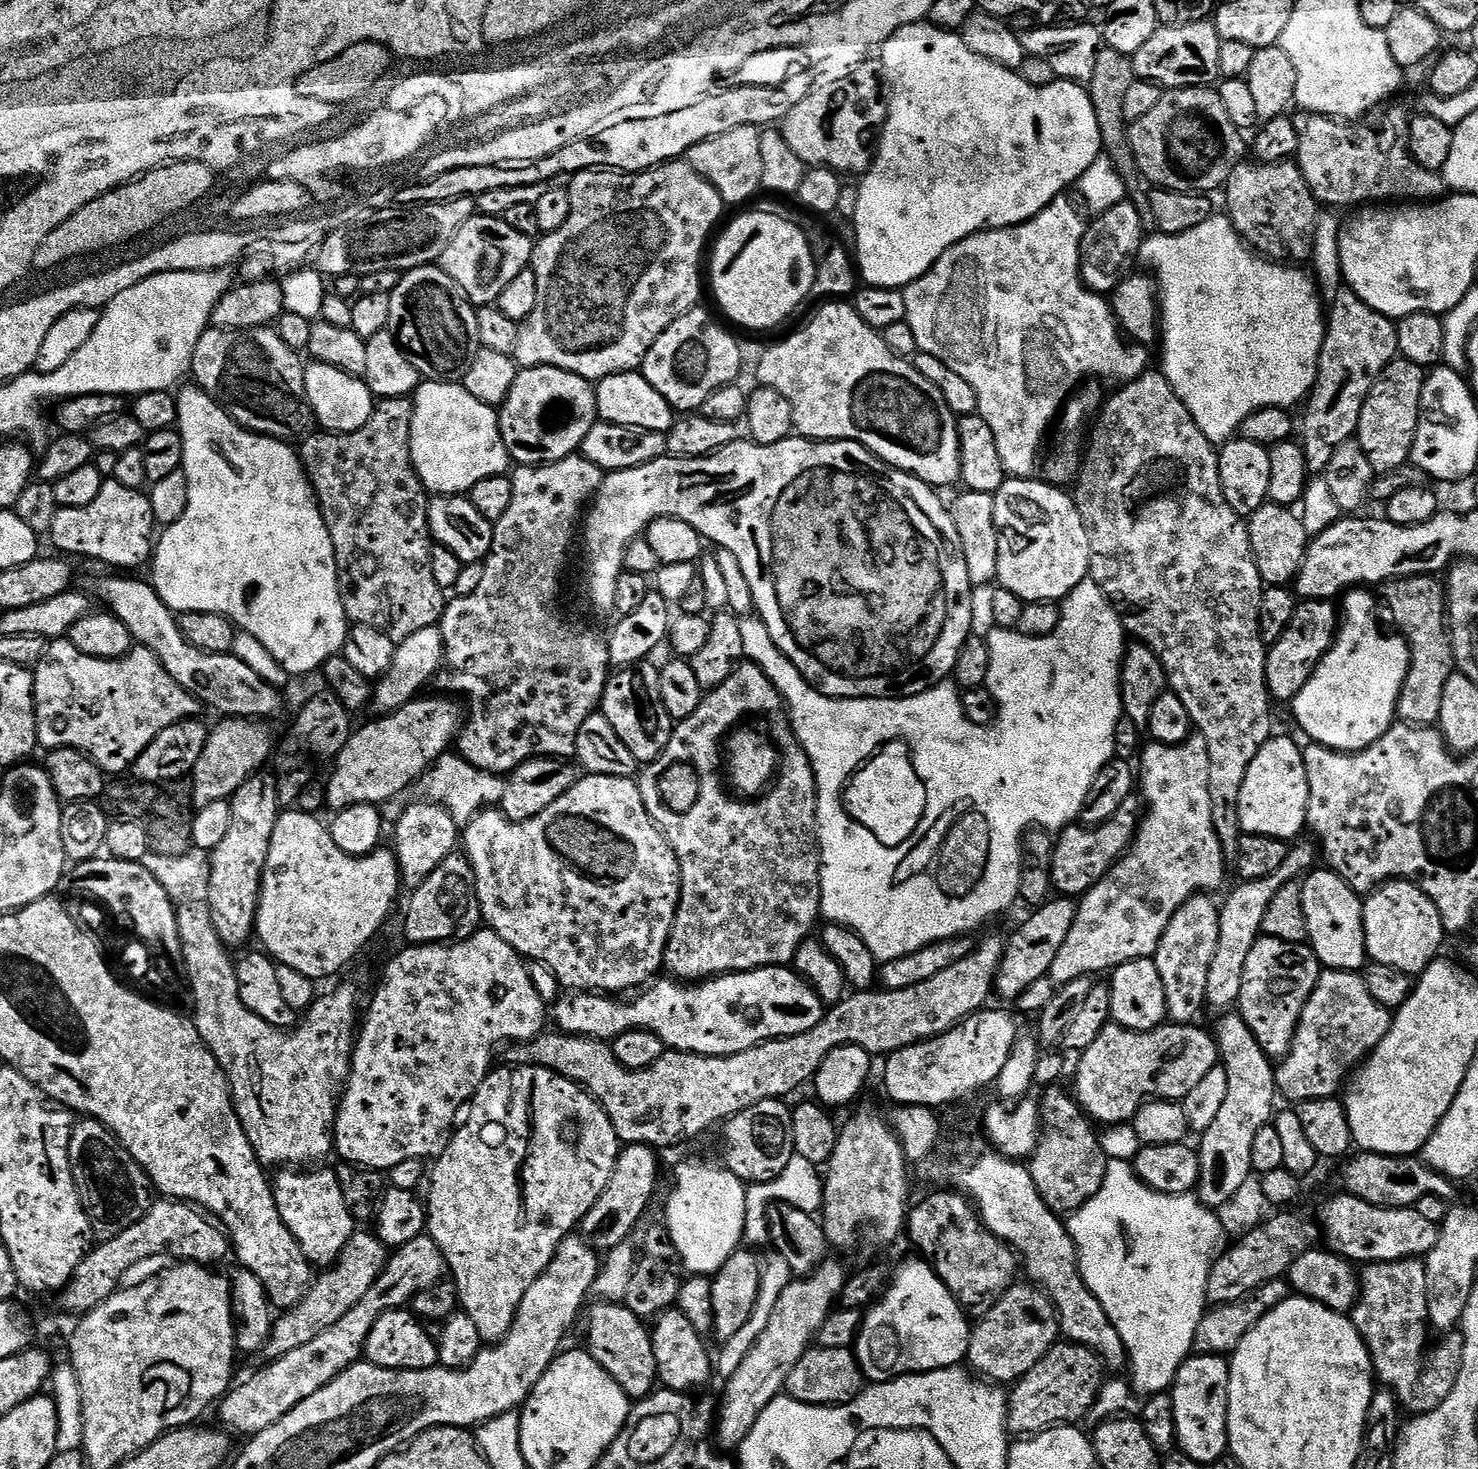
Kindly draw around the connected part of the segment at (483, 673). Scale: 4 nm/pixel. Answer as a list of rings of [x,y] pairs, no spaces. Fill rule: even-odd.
[[[573,454],[561,460],[555,460],[552,464],[520,466],[515,470],[517,472],[513,471],[511,473],[514,499],[510,502],[510,510],[506,510],[506,514],[502,514],[502,518],[495,521],[492,529],[492,551],[488,553],[483,561],[482,583],[479,584],[478,590],[474,590],[474,594],[456,596],[453,599],[453,604],[451,601],[444,609],[444,616],[441,618],[438,627],[444,639],[446,663],[440,669],[434,681],[435,687],[441,688],[437,688],[441,693],[455,694],[457,697],[468,696],[469,702],[472,703],[472,713],[469,716],[467,713],[460,729],[458,755],[470,766],[495,774],[513,772],[522,762],[538,756],[550,756],[557,760],[568,760],[575,757],[578,730],[582,730],[582,722],[586,722],[586,718],[590,718],[603,701],[604,688],[608,685],[610,675],[608,641],[605,633],[600,633],[598,629],[591,628],[590,625],[583,624],[580,620],[567,620],[564,617],[563,610],[560,609],[559,600],[560,587],[564,584],[564,571],[568,568],[568,551],[572,548],[572,535],[575,532],[577,535],[582,513],[589,501],[595,497],[597,490],[600,489],[600,484],[606,473],[604,469],[594,466],[594,462],[590,462],[582,454]]]

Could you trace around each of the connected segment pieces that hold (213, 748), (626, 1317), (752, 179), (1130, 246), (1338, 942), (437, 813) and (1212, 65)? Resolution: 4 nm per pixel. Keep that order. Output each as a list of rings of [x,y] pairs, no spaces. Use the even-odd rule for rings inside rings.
[[[224,718],[219,722],[221,724],[216,729],[213,727],[209,731],[206,747],[190,776],[193,805],[197,809],[202,809],[211,802],[231,799],[242,782],[261,771],[268,758],[270,760],[274,754],[272,732],[264,725],[267,723],[263,719]]]
[[[596,1302],[596,1305],[590,1308],[586,1312],[586,1320],[588,1316],[586,1351],[594,1357],[598,1366],[602,1366],[602,1370],[610,1374],[610,1378],[614,1378],[614,1382],[618,1382],[618,1386],[622,1386],[629,1401],[639,1402],[646,1399],[652,1395],[658,1384],[649,1327],[622,1302]]]
[[[757,125],[735,126],[732,130],[698,142],[686,153],[688,164],[724,199],[725,205],[744,204],[761,191],[762,131]]]
[[[1125,198],[1113,209],[1097,215],[1084,229],[1080,247],[1080,276],[1092,292],[1111,294],[1126,277],[1133,275],[1140,258],[1140,248],[1146,235],[1140,226],[1141,219],[1131,199]]]
[[[1313,871],[1302,884],[1308,923],[1307,943],[1325,969],[1360,972],[1368,960],[1364,933],[1364,900],[1361,893],[1355,892],[1336,872],[1320,871]]]
[[[420,798],[417,804],[408,804],[404,813],[394,823],[396,845],[394,851],[400,867],[400,882],[405,889],[414,890],[442,866],[447,856],[457,851],[462,832],[456,826],[454,818],[440,804],[432,803],[427,798]]]
[[[1208,18],[1189,24],[1160,26],[1153,37],[1130,56],[1135,79],[1148,80],[1165,90],[1215,85],[1221,79],[1218,70],[1220,42],[1215,23]]]

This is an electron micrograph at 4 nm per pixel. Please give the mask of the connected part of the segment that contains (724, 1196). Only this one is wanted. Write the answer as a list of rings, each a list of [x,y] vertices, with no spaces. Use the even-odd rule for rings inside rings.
[[[684,1164],[676,1172],[676,1185],[664,1204],[663,1227],[672,1244],[678,1250],[683,1271],[688,1276],[715,1276],[722,1266],[741,1247],[746,1226],[746,1194],[745,1181],[739,1180],[727,1167],[715,1168],[712,1164]]]

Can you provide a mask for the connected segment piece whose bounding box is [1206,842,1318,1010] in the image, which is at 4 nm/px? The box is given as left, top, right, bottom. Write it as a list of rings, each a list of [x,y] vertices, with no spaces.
[[[1312,842],[1300,843],[1293,843],[1289,847],[1286,862],[1282,862],[1282,866],[1278,866],[1278,870],[1274,870],[1274,874],[1270,874],[1270,878],[1258,878],[1237,883],[1237,888],[1225,898],[1224,904],[1222,900],[1219,905],[1218,950],[1214,950],[1214,962],[1210,962],[1210,975],[1206,981],[1206,998],[1209,1009],[1224,1008],[1220,1010],[1228,1010],[1231,1009],[1228,1008],[1231,1004],[1233,1007],[1239,1001],[1242,990],[1242,974],[1246,970],[1246,958],[1250,958],[1250,950],[1254,950],[1257,940],[1262,935],[1262,918],[1266,918],[1266,906],[1270,906],[1274,894],[1278,894],[1278,890],[1282,890],[1282,886],[1299,881],[1301,877],[1311,873],[1317,867],[1317,845]]]

